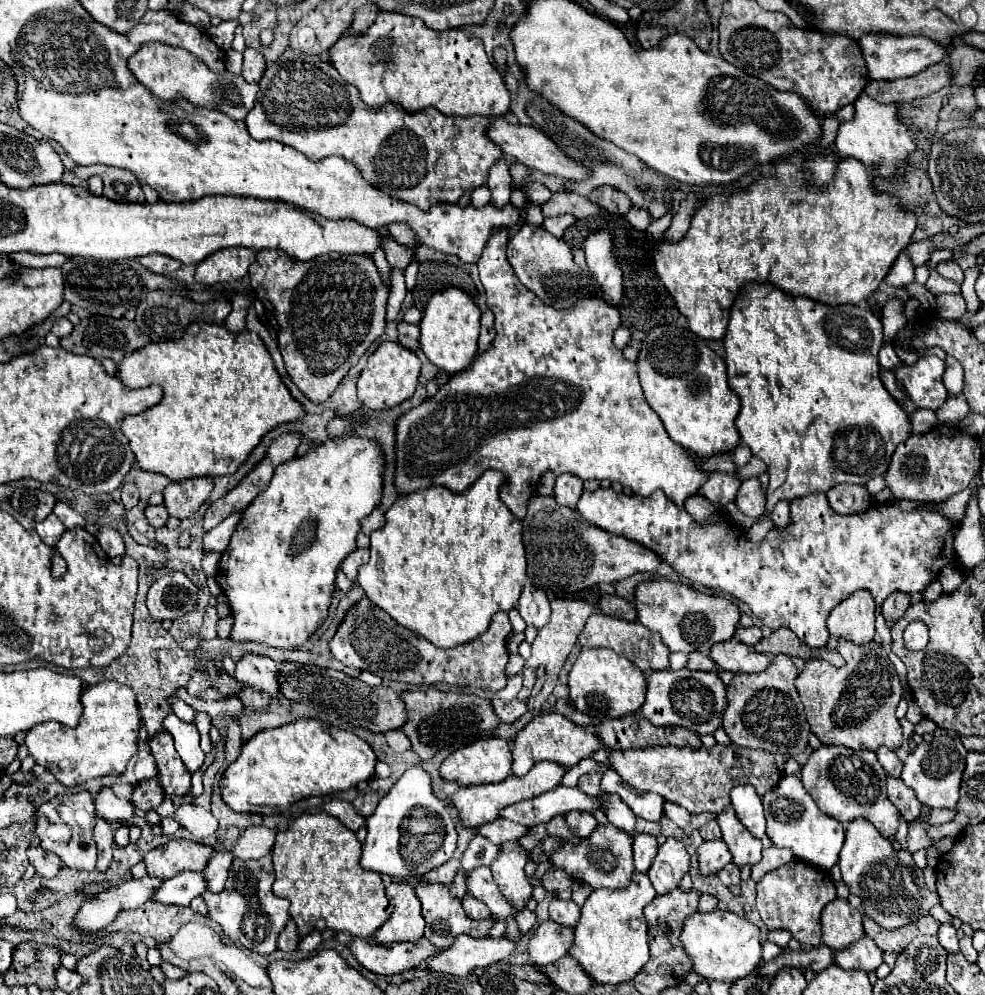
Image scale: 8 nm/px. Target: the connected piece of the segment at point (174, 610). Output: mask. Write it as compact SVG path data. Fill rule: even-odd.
M170 572L158 578L146 596L146 606L154 620L176 620L196 610L198 586L194 586L182 572Z

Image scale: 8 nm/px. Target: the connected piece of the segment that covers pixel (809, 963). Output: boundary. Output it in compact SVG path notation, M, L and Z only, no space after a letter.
M820 944L816 948L812 948L810 952L792 952L792 950L784 950L778 958L774 958L772 962L766 962L760 970L762 976L766 978L774 978L774 974L786 966L796 966L800 970L812 968L814 972L820 972L824 968L828 968L830 964L834 964L834 950L830 950L826 944Z

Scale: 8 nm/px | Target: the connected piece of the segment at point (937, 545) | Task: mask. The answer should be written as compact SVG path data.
M598 488L598 490L594 490L594 492L582 492L582 496L580 496L578 504L576 504L576 510L580 512L580 516L582 516L586 522L590 522L590 524L594 524L594 526L598 526L598 528L602 528L602 530L606 530L606 532L610 532L610 534L618 534L618 536L626 536L628 540L636 540L638 544L648 546L650 550L658 552L658 554L660 554L678 574L682 574L684 578L688 578L688 580L692 580L692 582L696 582L696 584L702 584L702 586L706 586L706 588L722 590L722 592L732 594L734 598L738 598L738 600L742 600L744 604L748 604L750 610L762 620L764 626L768 626L768 628L772 628L772 630L776 630L776 628L780 628L780 626L786 626L786 628L790 628L802 642L806 642L806 644L812 646L812 648L824 648L824 646L826 646L828 636L830 636L830 632L828 632L828 628L826 628L826 618L828 618L828 614L830 614L830 610L832 610L834 606L838 606L842 600L846 600L850 594L854 594L854 590L858 590L858 588L868 588L868 590L872 592L876 604L882 604L884 598L890 596L890 594L896 592L896 590L906 592L906 594L916 594L916 592L924 590L932 580L936 580L938 572L940 572L944 566L960 566L960 572L962 572L964 576L968 574L968 570L964 570L964 566L958 564L956 554L954 554L954 534L952 534L952 528L954 528L954 526L952 526L952 522L948 522L948 520L946 520L942 514L938 514L938 512L924 512L924 510L902 512L902 510L898 510L896 506L884 506L884 504L880 504L880 506L872 506L870 510L860 512L860 514L842 516L842 514L836 514L836 512L828 506L826 494L808 494L806 498L798 498L798 500L792 500L792 502L790 502L790 524L788 524L786 528L774 528L774 530L764 538L762 544L754 546L754 544L748 540L748 536L742 534L742 532L736 528L736 524L734 524L728 516L716 514L714 520L712 520L710 524L696 524L684 508L674 506L674 502L668 500L666 494L662 494L662 492L654 492L654 494L650 494L648 498L644 498L644 496L638 496L638 494L632 494L632 496L622 494L622 492L616 494L612 488Z

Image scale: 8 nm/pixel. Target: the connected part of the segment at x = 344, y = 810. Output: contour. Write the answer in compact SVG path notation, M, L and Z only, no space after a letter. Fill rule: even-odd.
M330 800L328 804L324 804L324 810L328 814L336 816L346 828L350 828L354 832L366 824L366 816L358 814L356 808L352 806L352 802L348 802L348 800Z

